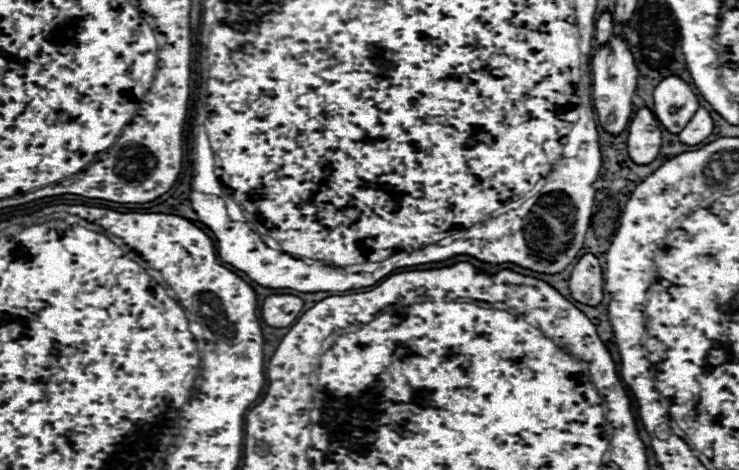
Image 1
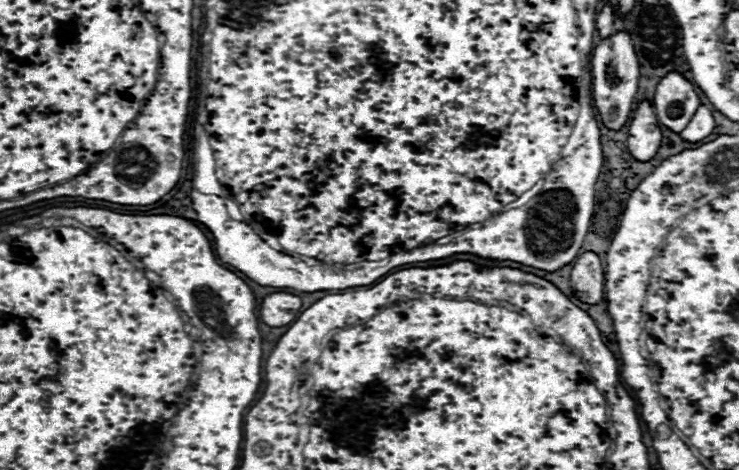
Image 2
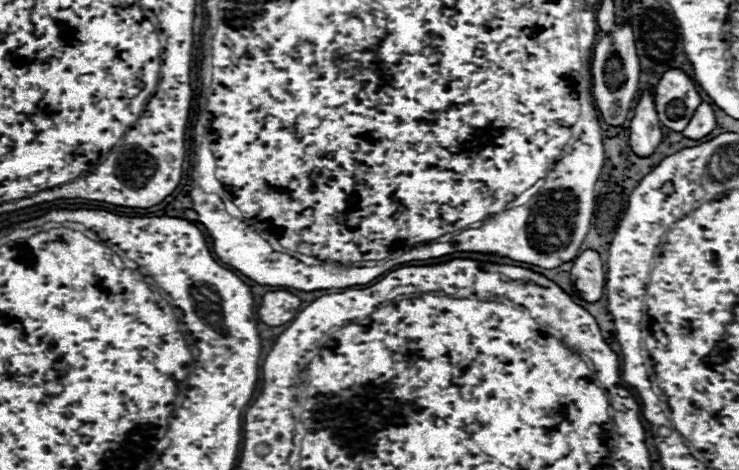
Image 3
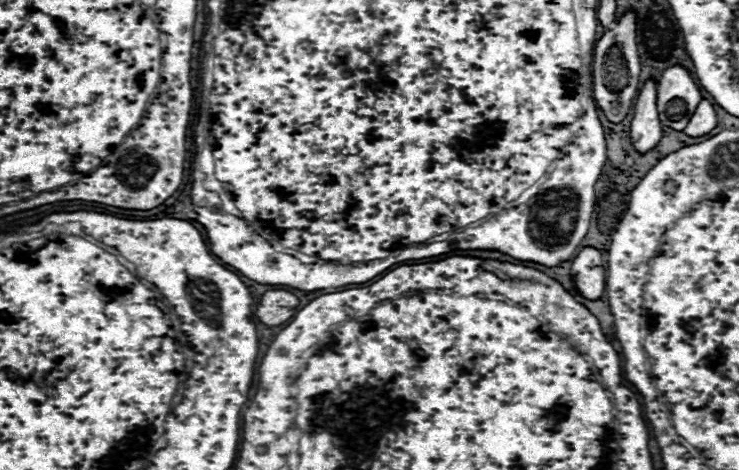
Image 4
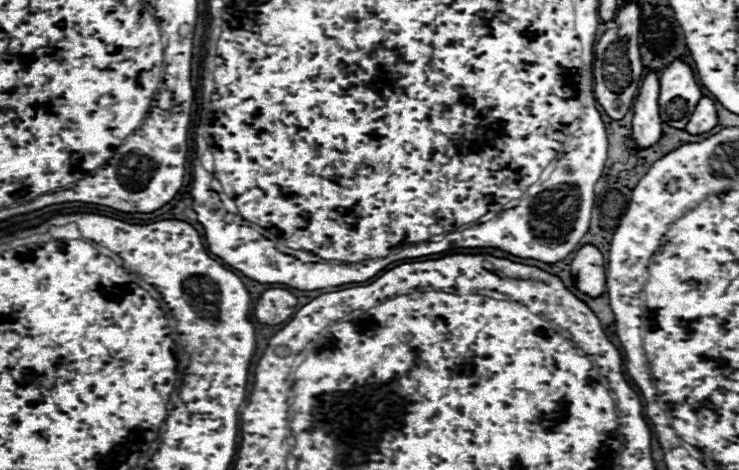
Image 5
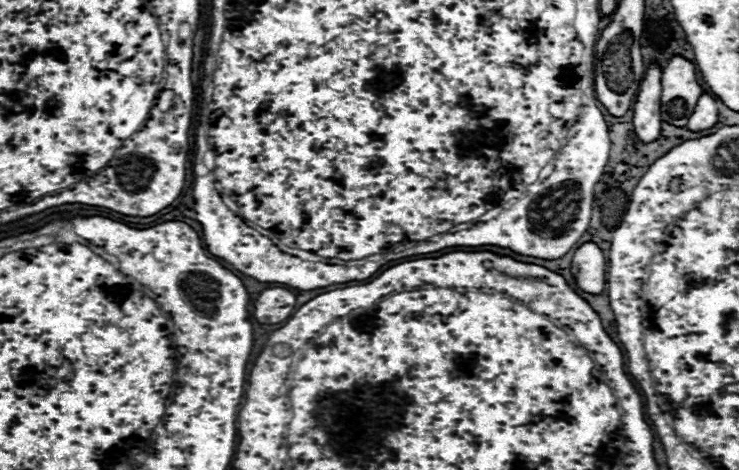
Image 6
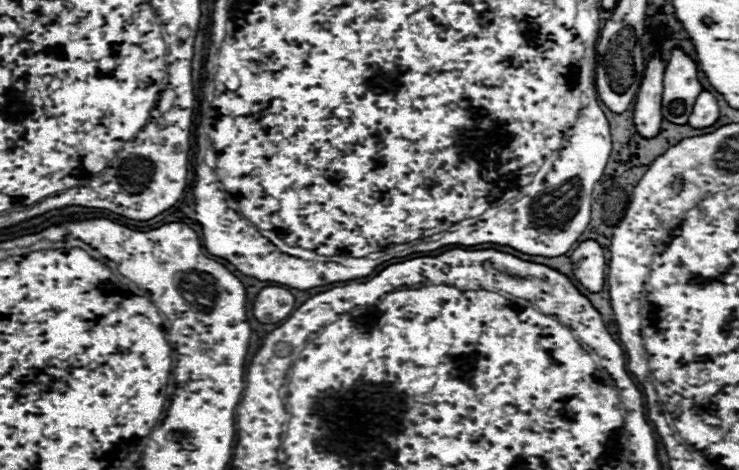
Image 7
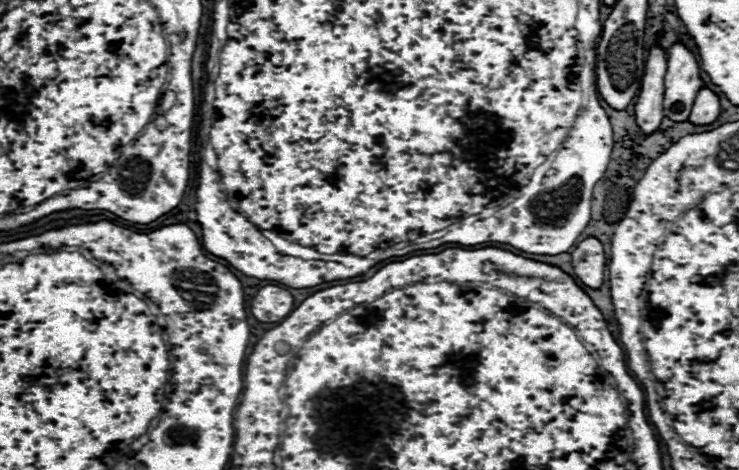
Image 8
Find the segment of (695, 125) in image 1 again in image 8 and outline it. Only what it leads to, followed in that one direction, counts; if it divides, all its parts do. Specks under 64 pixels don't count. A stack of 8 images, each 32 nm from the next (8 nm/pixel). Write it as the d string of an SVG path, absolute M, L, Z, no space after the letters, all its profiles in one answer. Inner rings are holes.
M702 88L694 100L694 106L692 106L692 114L690 114L690 122L696 124L696 126L706 126L706 124L712 124L720 114L720 100L718 96L708 90L708 88Z

